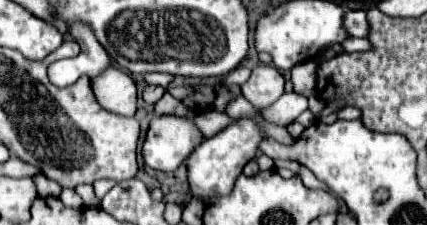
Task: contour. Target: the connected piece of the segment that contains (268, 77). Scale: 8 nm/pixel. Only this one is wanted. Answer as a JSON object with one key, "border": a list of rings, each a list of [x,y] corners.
{"border":[[[258,64],[240,90],[252,106],[270,106],[284,94],[284,76],[274,66]]]}

